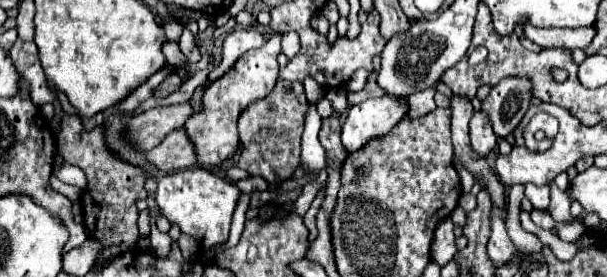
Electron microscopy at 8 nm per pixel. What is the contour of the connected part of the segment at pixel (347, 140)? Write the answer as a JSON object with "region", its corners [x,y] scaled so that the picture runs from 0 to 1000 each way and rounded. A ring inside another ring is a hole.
{"region":[[[649,347],[606,354],[580,383],[563,448],[563,527],[570,549],[590,542],[603,505],[636,484],[666,412],[669,390],[656,375]]]}

